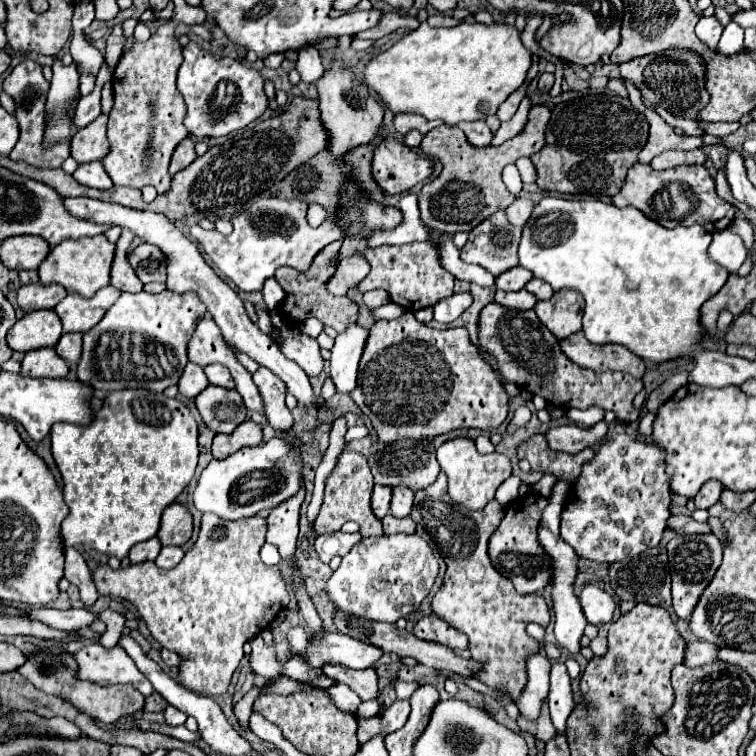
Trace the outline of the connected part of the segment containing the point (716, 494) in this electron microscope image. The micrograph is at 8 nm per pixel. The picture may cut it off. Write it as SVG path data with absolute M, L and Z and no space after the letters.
M708 481L704 483L704 487L698 491L698 495L694 497L694 505L696 509L710 509L716 501L720 501L720 493L722 493L722 485L720 481Z

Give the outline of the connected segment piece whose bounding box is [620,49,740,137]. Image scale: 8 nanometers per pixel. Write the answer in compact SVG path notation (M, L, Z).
M666 49L666 53L652 53L638 59L632 59L628 63L620 65L620 77L632 81L636 89L642 93L642 99L650 105L660 105L674 117L688 117L698 123L698 127L716 137L724 137L734 133L740 123L708 123L700 121L698 113L704 109L710 101L704 85L704 59L698 53L690 53L688 49Z

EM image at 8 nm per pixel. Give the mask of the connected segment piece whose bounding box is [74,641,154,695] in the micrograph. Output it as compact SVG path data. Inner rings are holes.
M98 641L82 647L76 655L76 661L78 661L78 677L80 679L88 679L88 681L94 681L98 685L116 685L116 683L132 683L142 695L150 695L154 689L152 689L152 683L144 677L144 673L140 673L140 669L136 669L134 661L128 657L128 653L124 653L124 649L120 645L116 647L102 647Z

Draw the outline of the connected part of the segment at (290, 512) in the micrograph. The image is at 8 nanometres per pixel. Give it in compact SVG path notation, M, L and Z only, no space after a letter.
M304 487L294 497L284 501L276 509L272 509L272 513L268 515L266 541L276 545L282 559L286 561L292 561L294 555L294 547L298 539L298 515L300 515L302 501L304 501Z

